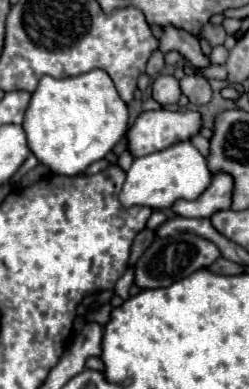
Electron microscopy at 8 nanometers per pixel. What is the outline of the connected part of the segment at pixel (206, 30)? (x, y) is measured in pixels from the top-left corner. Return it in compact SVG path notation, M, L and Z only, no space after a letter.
M207 24L207 26L203 26L203 30L201 30L199 36L207 38L211 42L211 46L219 46L219 44L225 42L227 32L225 32L225 28L221 24Z

